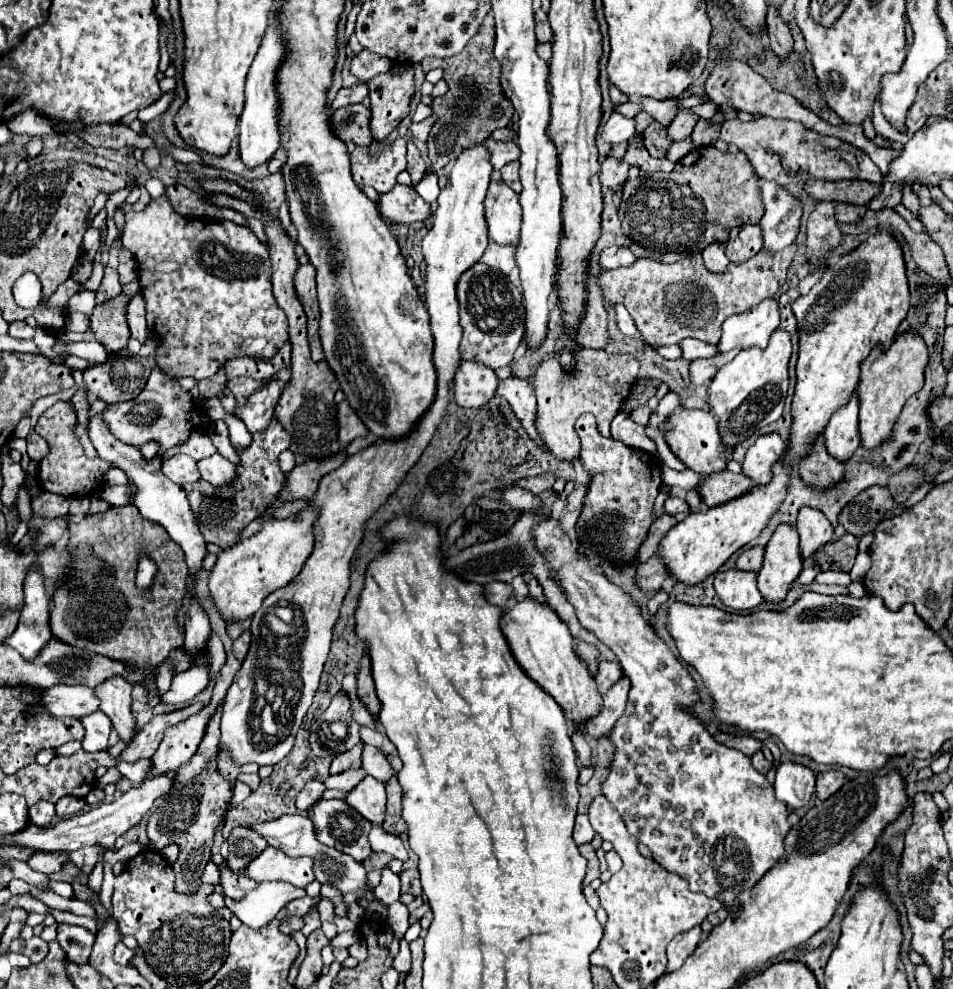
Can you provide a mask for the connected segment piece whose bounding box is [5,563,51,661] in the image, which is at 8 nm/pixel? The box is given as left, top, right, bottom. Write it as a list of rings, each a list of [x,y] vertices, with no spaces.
[[[33,563],[25,575],[23,583],[25,591],[25,607],[21,609],[21,619],[15,633],[5,639],[5,645],[17,649],[21,657],[35,659],[45,643],[51,641],[49,629],[49,609],[51,599],[45,591],[45,577],[41,575],[41,565]]]

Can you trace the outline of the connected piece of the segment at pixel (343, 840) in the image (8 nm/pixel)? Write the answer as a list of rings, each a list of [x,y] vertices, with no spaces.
[[[319,799],[311,807],[311,819],[327,847],[335,847],[337,851],[351,855],[355,861],[363,861],[371,855],[367,835],[373,825],[353,811],[353,807],[349,807],[345,801]]]

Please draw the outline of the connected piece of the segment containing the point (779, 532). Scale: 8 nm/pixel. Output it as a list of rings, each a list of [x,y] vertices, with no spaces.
[[[779,525],[765,547],[765,561],[757,573],[759,591],[767,603],[781,603],[791,583],[803,571],[799,535],[791,525]]]

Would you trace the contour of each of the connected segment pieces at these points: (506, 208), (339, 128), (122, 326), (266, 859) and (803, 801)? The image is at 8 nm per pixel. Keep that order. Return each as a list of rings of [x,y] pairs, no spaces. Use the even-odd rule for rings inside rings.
[[[491,181],[485,197],[485,217],[489,225],[489,239],[501,245],[517,247],[521,229],[521,205],[517,193],[503,181]]]
[[[365,105],[341,107],[331,115],[331,125],[335,135],[345,143],[353,141],[355,145],[361,145],[361,147],[367,147],[373,143],[369,121],[371,121],[371,111]]]
[[[119,293],[117,299],[95,305],[95,309],[89,317],[95,339],[111,353],[125,349],[129,343],[131,331],[129,331],[125,313],[127,313],[127,305],[131,299],[133,299],[133,295]]]
[[[267,847],[257,859],[253,859],[251,865],[245,869],[245,873],[257,883],[287,881],[295,887],[305,887],[315,879],[313,859],[307,857],[293,859],[283,851],[277,851],[275,847]]]
[[[783,761],[777,767],[775,795],[791,809],[805,807],[811,799],[813,789],[815,789],[815,773],[807,765]]]

